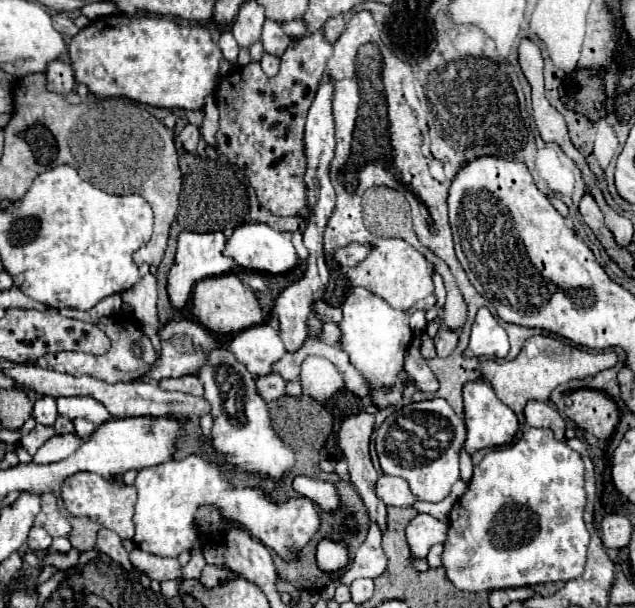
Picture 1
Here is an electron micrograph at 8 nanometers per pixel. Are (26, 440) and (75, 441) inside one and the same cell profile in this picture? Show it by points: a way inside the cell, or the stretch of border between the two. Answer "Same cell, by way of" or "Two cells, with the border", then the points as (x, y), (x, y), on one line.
Two cells, with the border (33, 456), (35, 456), (35, 453), (37, 453), (39, 447), (45, 441), (48, 441), (56, 434)

